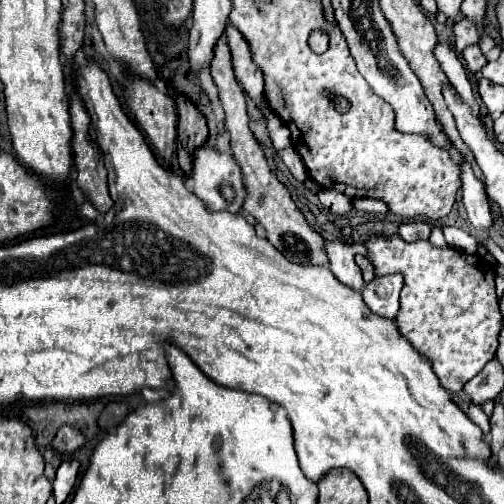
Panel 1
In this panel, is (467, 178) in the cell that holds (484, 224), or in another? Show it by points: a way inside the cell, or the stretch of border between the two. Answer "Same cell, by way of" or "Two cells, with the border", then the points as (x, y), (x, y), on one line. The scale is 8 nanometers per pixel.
Same cell, by way of (476, 201)

